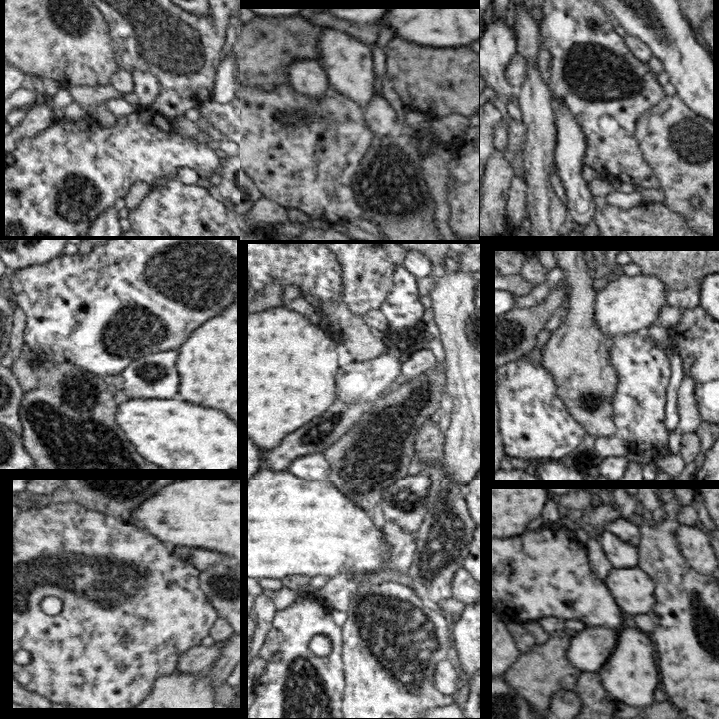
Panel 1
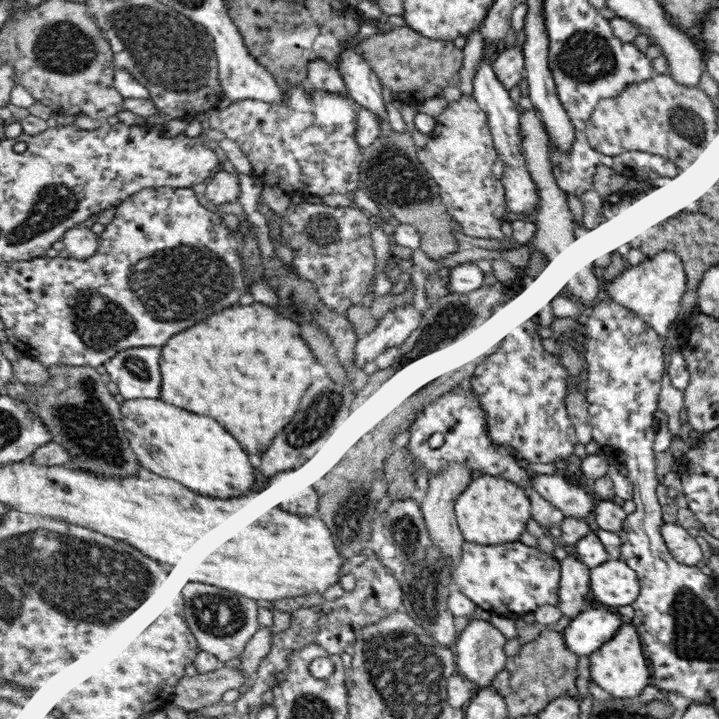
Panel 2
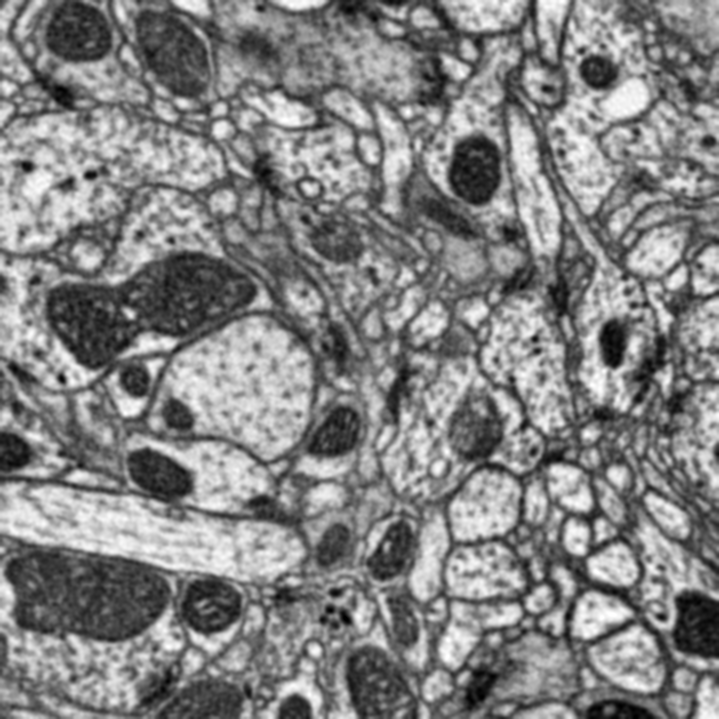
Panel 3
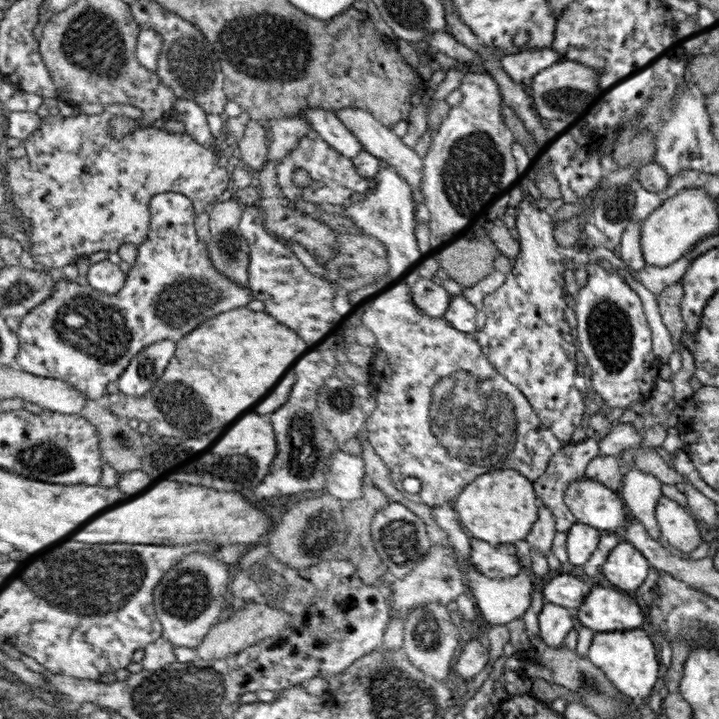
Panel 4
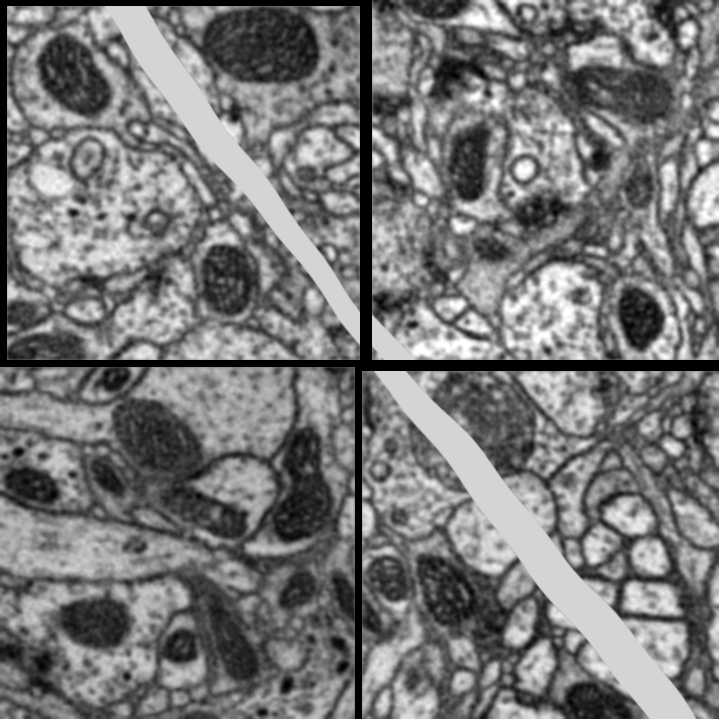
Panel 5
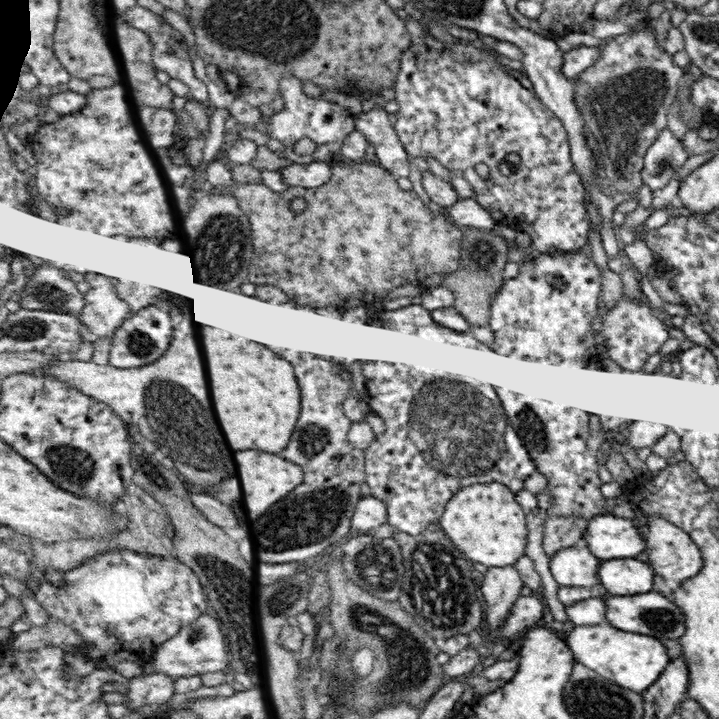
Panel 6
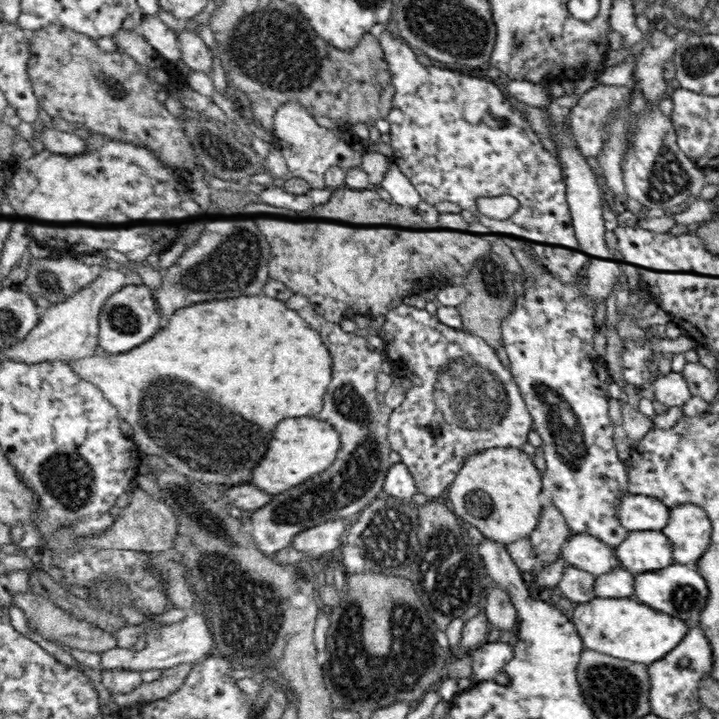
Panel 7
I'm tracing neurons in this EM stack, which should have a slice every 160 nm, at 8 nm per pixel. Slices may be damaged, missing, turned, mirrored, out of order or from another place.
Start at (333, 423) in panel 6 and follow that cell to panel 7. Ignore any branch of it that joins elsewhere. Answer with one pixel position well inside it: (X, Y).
(358, 475)

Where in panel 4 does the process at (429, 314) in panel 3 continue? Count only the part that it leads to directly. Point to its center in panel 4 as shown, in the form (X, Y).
(433, 300)

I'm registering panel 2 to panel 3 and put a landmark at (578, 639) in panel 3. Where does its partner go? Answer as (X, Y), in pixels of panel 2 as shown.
(582, 642)

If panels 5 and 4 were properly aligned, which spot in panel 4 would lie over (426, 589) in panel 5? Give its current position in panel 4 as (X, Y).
(437, 558)

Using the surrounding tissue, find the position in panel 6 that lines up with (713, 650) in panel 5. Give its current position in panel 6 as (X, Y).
(680, 669)

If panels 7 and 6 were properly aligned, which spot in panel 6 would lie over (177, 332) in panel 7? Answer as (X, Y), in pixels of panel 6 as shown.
(182, 350)

